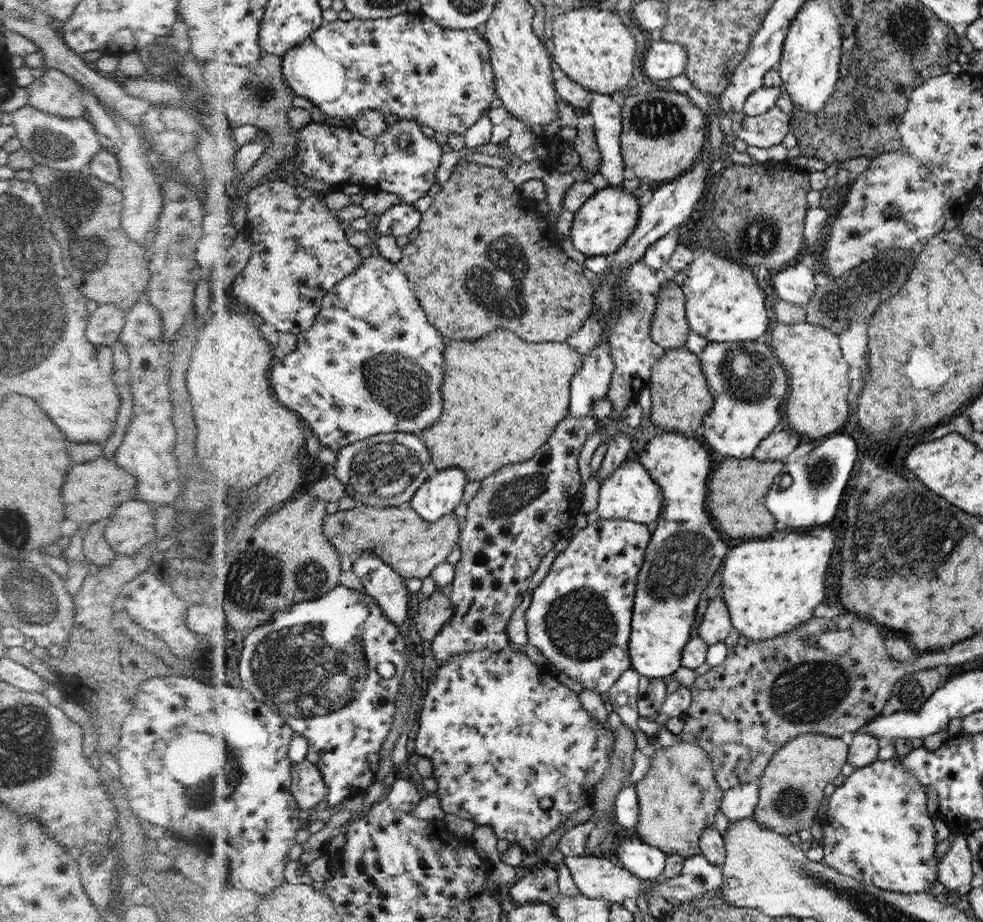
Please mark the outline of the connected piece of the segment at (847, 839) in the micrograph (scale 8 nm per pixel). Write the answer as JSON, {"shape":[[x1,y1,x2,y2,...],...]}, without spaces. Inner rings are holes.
{"shape":[[897,756,891,760,878,758,869,766,856,769,852,775,843,778,828,797,829,809,821,846,824,853,822,863,876,888,906,894,928,893,930,886,937,882,936,866,939,866,939,858,934,856,936,830,932,818,928,816,926,794,922,787,916,775,898,762]]}

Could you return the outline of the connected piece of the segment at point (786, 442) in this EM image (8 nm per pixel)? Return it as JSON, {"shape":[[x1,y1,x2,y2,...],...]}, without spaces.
{"shape":[[779,430,762,440,752,457,760,461,782,461,800,444,798,436,791,430]]}

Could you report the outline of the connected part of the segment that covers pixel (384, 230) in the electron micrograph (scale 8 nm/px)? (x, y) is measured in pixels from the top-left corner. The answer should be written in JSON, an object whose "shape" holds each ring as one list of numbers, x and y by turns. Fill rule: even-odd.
{"shape":[[400,204,376,219,377,230,384,235,408,236,421,228,423,213,414,205]]}

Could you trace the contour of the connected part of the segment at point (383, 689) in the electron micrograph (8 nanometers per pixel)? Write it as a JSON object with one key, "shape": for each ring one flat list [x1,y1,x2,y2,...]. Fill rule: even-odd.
{"shape":[[342,584,321,599,301,602,290,607,288,611,278,612,274,616,274,624,264,625,249,631,245,639,245,650,240,662,240,676,243,678,243,688,253,693,254,697,261,702,272,706,274,710,280,712,293,725,297,734,307,739,309,742,307,759,318,765,324,774,330,787,330,794,327,798,330,807,338,806,348,798,367,793,369,788,375,784,376,775,378,775,378,769,380,769,380,763,382,763,383,748,392,734,399,711,397,704,402,696,404,674,408,672,408,652,406,650,408,650,406,638,400,634,399,626,390,621,389,616,385,614,385,609,381,607,381,604,378,604,377,599,370,596,367,591,357,591],[382,663,395,665,397,669,396,675,390,679,384,678,378,672,378,666]]}

